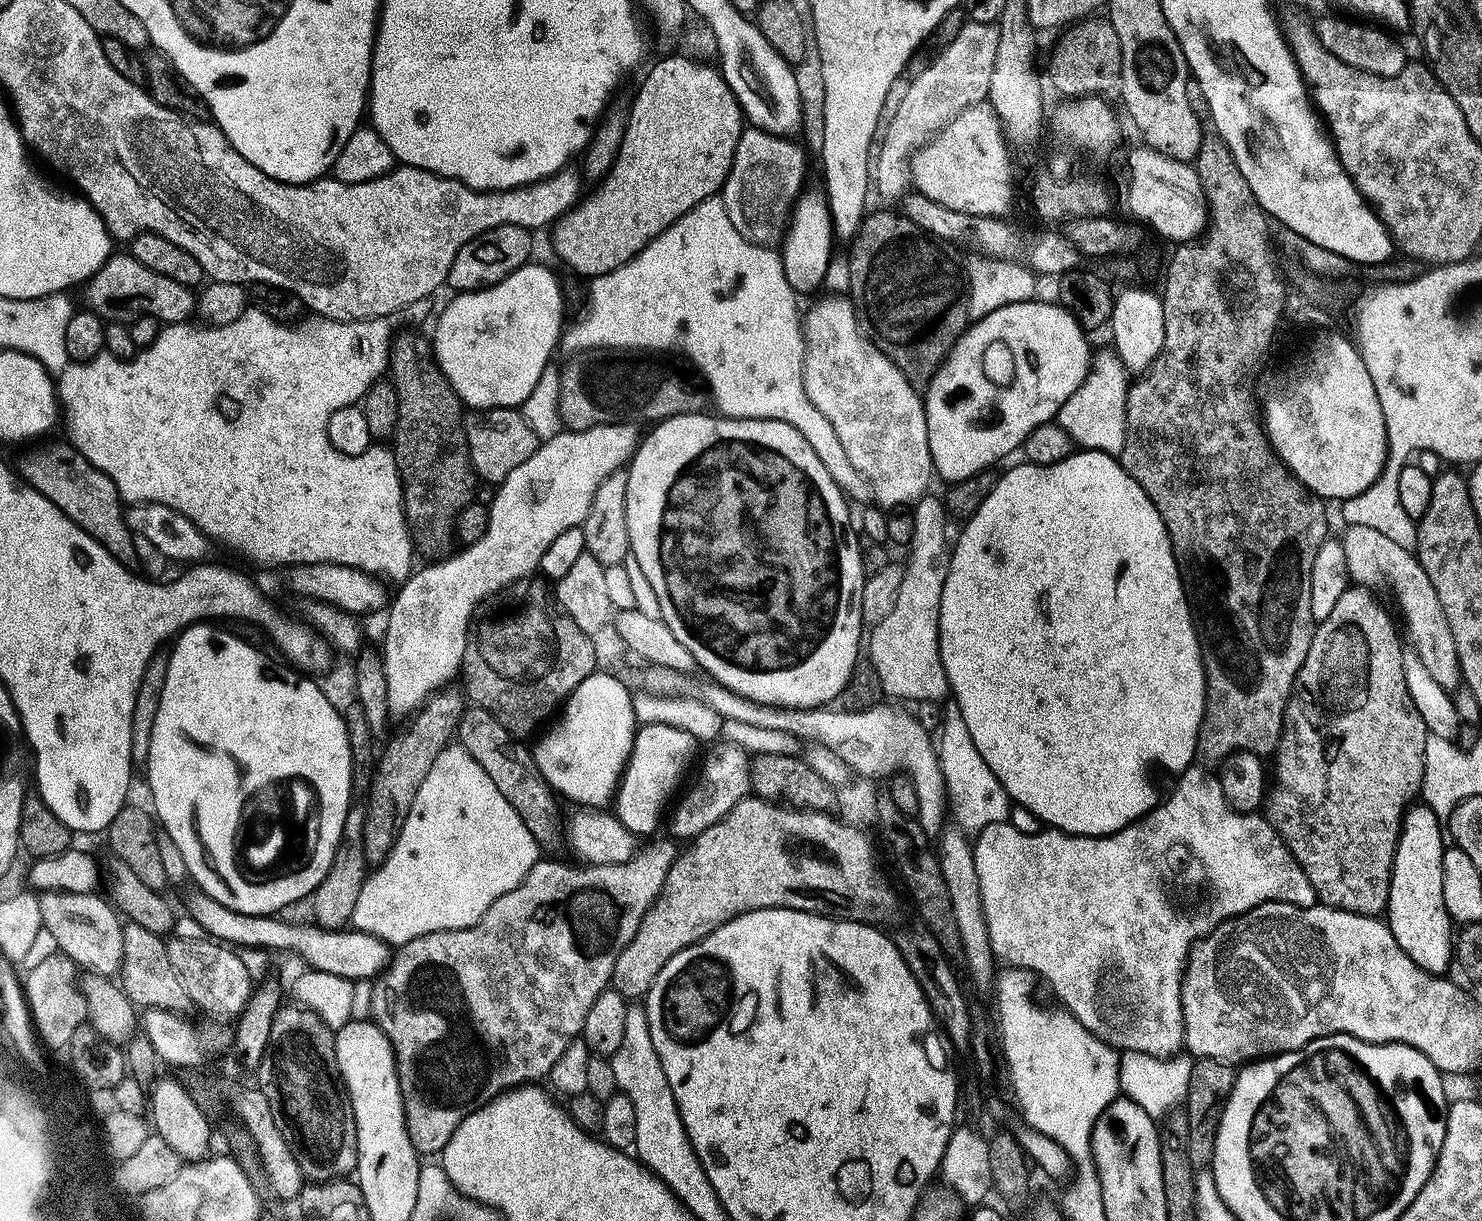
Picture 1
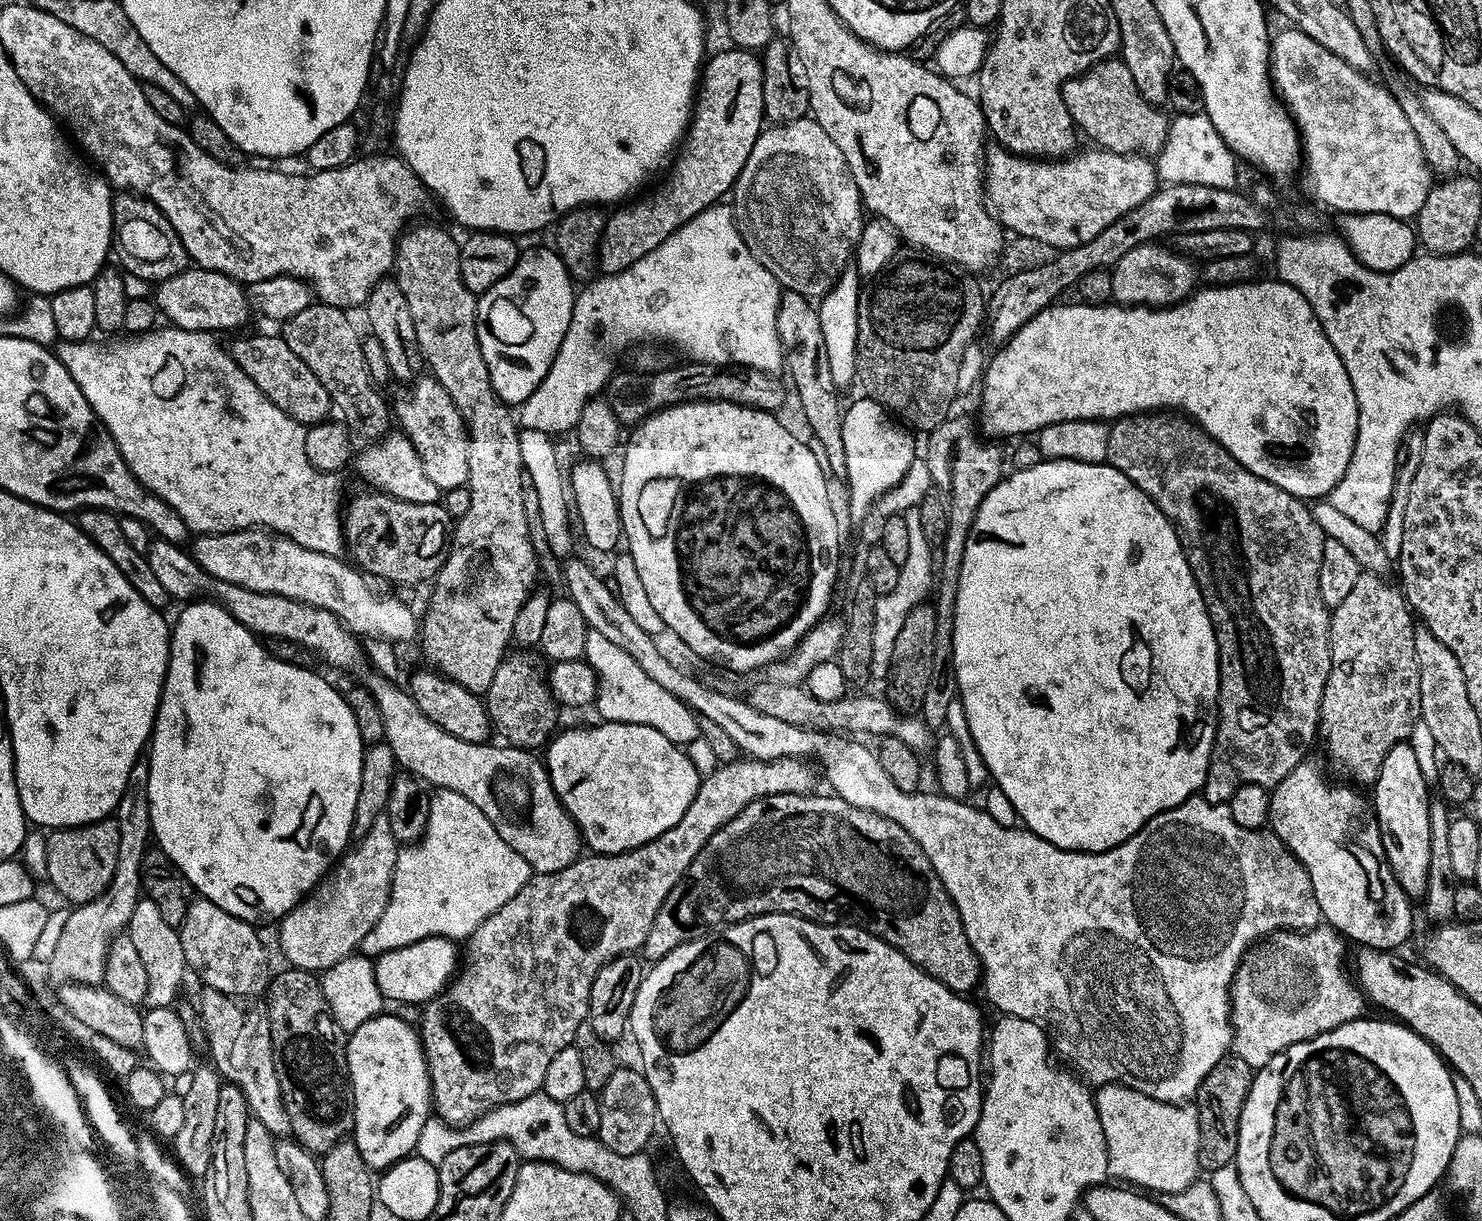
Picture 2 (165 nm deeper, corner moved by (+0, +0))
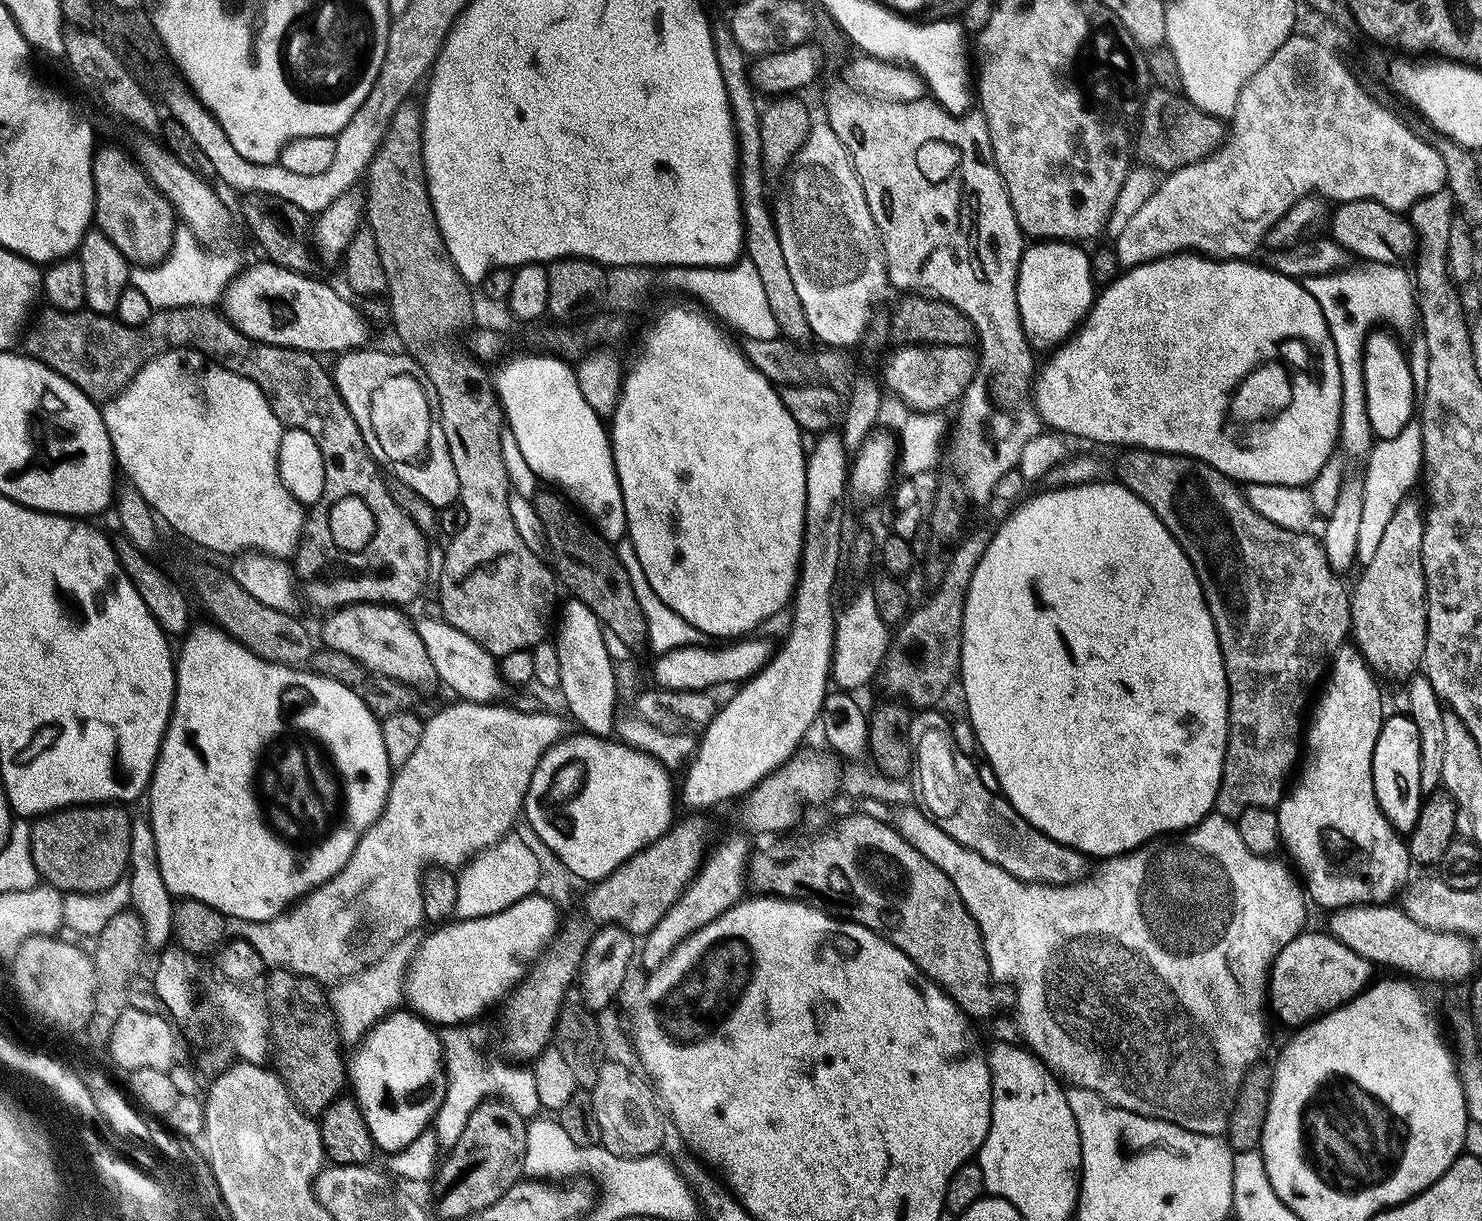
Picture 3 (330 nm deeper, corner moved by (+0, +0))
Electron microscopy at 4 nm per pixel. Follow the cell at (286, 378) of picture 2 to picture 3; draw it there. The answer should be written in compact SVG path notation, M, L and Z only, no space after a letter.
M206 305L157 308L149 320L142 322L142 326L126 326L115 315L103 316L87 310L63 312L45 307L43 311L23 333L23 351L50 366L50 370L62 374L62 378L74 382L78 390L97 402L115 398L135 378L138 370L142 370L142 366L174 348L190 348L226 370L242 374L242 378L250 378L250 382L262 390L270 410L274 410L284 428L306 430L306 434L318 442L318 450L322 450L322 466L326 466L326 486L322 486L322 498L307 509L304 532L294 553L294 571L302 585L303 595L305 592L309 602L323 610L343 608L345 604L408 606L404 604L419 598L428 580L429 537L401 510L398 502L390 498L385 477L380 477L376 469L377 457L369 441L362 438L358 422L354 422L350 410L346 410L329 369L324 369L313 353L258 342L234 327L224 317L223 311Z

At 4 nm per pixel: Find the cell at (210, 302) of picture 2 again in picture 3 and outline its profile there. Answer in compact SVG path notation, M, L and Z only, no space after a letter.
M271 262L264 264L252 264L237 272L228 283L222 297L222 311L231 324L242 334L254 338L258 342L266 342L274 346L286 346L297 348L303 352L321 354L320 352L332 352L331 354L343 354L365 347L370 333L370 325L365 320L361 309L351 304L340 292L335 292L328 284L315 280L315 275L303 272L291 272Z

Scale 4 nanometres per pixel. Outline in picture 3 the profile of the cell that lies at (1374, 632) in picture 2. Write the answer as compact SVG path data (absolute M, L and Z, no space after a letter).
M1409 494L1398 504L1394 516L1382 535L1382 542L1379 543L1374 558L1363 567L1364 573L1361 574L1356 589L1353 587L1350 592L1352 605L1350 636L1355 647L1360 649L1360 653L1364 655L1364 661L1368 663L1373 673L1388 672L1390 679L1402 680L1402 682L1417 675L1418 669L1423 665L1428 633L1428 595L1420 553L1426 504L1419 495L1417 496Z

